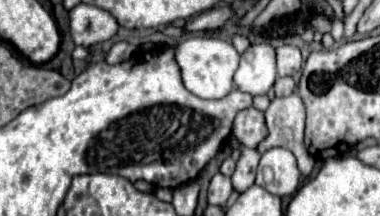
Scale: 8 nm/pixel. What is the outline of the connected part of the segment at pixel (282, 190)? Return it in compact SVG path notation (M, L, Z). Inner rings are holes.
M270 148L268 152L262 154L258 174L256 174L256 184L258 186L262 186L270 194L276 194L276 196L282 198L282 196L292 196L298 190L300 180L302 180L302 174L298 170L296 156L290 150ZM264 168L272 168L272 172L274 172L274 180L270 184L264 182L264 178L262 178Z

